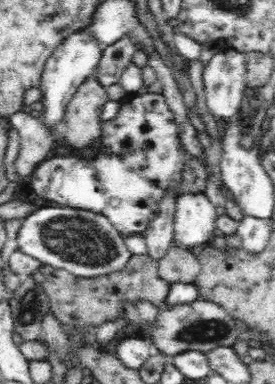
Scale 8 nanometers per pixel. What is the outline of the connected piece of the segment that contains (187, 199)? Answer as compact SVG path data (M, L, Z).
M183 193L175 207L172 245L195 252L208 245L214 238L217 212L205 193Z

